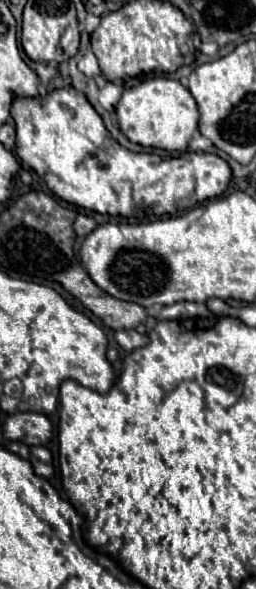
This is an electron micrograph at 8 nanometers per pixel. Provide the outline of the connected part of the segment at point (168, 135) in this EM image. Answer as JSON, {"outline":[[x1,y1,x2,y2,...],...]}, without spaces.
{"outline":[[164,77,150,79,140,83,138,87,126,89,120,103,116,105,116,115,120,129,132,143,168,151,184,151,192,135,198,131,200,119,198,105,188,87,184,87,180,81]]}

